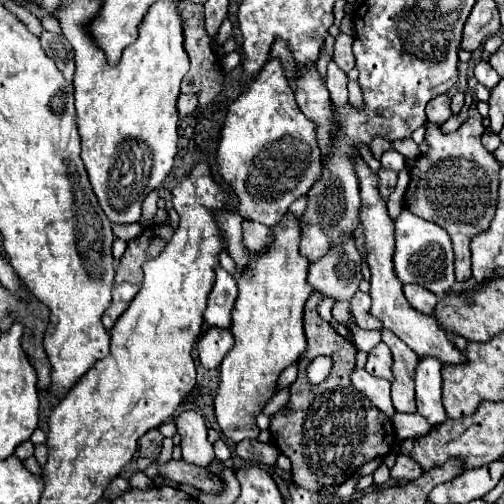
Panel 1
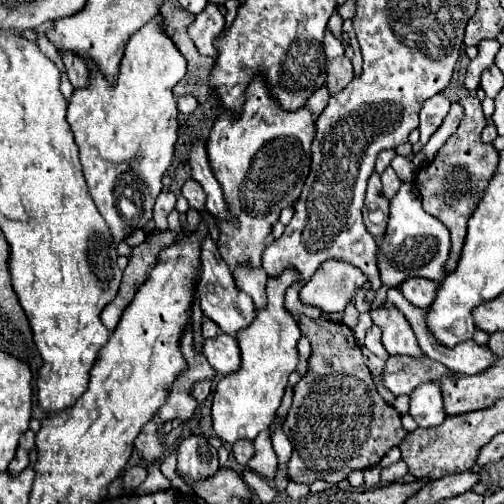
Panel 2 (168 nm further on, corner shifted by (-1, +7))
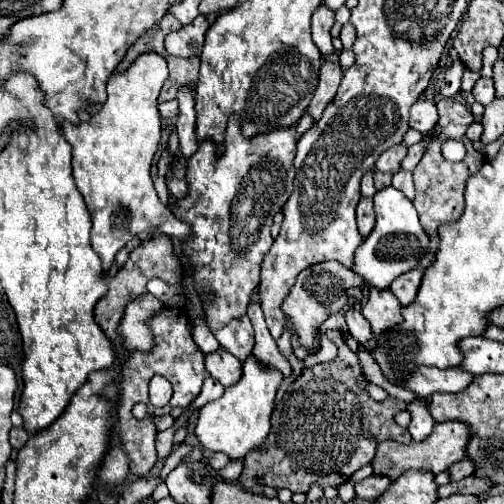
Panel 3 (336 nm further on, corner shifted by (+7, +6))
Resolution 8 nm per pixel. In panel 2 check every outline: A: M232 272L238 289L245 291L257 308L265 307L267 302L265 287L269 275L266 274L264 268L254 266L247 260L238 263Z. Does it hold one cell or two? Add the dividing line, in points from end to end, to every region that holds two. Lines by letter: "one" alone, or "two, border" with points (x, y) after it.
A: one

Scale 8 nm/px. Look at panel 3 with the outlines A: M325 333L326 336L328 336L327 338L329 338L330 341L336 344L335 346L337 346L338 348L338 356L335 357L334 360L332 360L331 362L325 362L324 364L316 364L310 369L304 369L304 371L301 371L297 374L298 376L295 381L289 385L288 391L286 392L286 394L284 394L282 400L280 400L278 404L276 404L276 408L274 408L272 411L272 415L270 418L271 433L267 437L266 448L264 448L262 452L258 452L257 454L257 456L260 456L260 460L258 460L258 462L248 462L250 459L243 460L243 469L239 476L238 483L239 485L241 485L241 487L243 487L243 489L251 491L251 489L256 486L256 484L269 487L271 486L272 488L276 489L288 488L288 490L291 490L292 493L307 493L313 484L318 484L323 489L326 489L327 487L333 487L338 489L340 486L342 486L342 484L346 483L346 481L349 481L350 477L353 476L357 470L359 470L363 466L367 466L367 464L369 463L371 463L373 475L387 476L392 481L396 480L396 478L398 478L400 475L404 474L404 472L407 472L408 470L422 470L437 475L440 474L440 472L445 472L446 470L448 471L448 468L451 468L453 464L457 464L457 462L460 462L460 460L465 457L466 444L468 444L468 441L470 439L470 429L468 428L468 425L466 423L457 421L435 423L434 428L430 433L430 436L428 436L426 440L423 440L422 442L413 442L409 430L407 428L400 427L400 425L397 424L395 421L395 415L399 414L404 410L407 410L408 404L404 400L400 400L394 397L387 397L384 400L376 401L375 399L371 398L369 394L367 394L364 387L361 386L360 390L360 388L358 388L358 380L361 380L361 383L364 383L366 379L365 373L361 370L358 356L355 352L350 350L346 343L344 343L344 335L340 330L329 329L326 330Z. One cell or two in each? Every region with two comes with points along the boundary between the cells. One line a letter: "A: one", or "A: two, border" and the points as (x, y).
A: two, border (412, 441), (405, 444), (391, 438), (383, 440), (375, 448), (371, 462)

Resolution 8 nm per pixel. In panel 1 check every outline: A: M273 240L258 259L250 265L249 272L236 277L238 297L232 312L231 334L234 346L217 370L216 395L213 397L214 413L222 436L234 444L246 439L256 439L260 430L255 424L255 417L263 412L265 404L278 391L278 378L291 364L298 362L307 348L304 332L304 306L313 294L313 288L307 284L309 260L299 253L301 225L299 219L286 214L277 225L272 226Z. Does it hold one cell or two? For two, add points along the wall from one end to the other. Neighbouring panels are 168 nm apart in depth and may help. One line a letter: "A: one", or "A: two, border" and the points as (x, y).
A: one

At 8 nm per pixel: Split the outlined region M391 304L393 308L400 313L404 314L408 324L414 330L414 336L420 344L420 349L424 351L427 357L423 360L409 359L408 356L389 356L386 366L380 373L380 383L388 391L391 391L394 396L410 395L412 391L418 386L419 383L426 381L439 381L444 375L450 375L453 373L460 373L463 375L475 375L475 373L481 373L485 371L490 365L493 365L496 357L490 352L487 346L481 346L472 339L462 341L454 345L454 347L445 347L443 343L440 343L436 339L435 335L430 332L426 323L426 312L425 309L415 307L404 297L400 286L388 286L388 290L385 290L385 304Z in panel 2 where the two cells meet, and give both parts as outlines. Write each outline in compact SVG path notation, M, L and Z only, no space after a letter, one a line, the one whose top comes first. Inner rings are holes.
M388 286L388 290L385 290L385 304L391 304L393 308L400 313L404 314L408 324L414 330L414 336L416 337L418 343L420 344L420 349L424 351L429 359L433 359L434 361L445 365L449 371L453 373L460 373L463 375L475 375L475 373L481 373L481 371L485 371L490 365L493 365L496 357L494 354L490 352L490 349L487 346L481 346L476 343L472 339L462 341L454 345L454 347L445 347L443 343L440 343L438 339L436 339L435 335L430 332L428 325L426 323L426 312L425 309L420 309L420 307L415 307L404 297L400 286Z
M389 356L380 373L380 383L394 396L410 395L419 383L439 381L451 371L445 365L426 357L423 360L409 359L408 356Z

